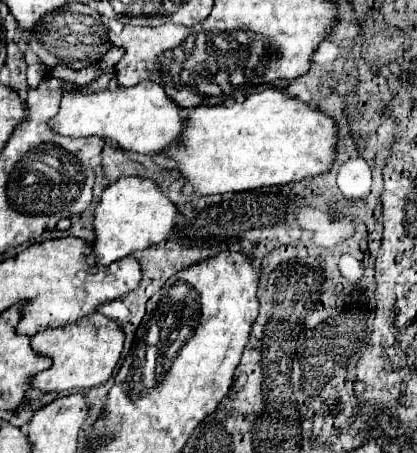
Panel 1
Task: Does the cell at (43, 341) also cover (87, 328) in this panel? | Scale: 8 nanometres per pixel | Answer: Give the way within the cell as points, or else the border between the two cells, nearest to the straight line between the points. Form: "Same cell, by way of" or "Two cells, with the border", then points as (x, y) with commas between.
Same cell, by way of (62, 347)

